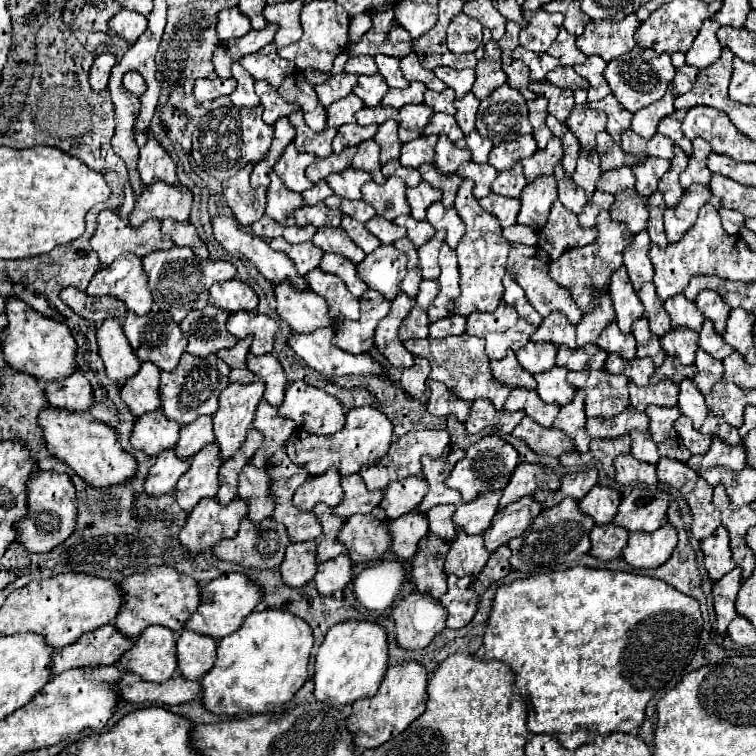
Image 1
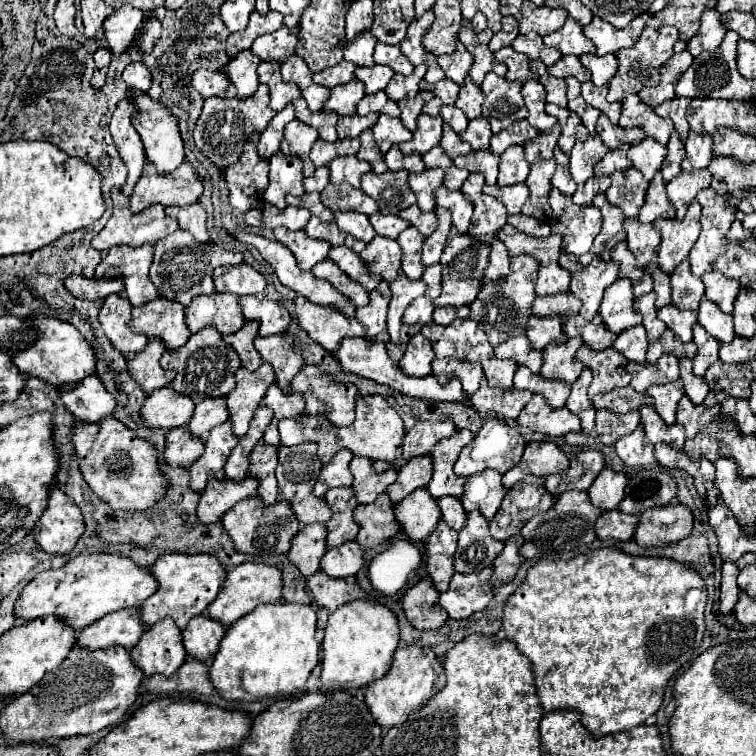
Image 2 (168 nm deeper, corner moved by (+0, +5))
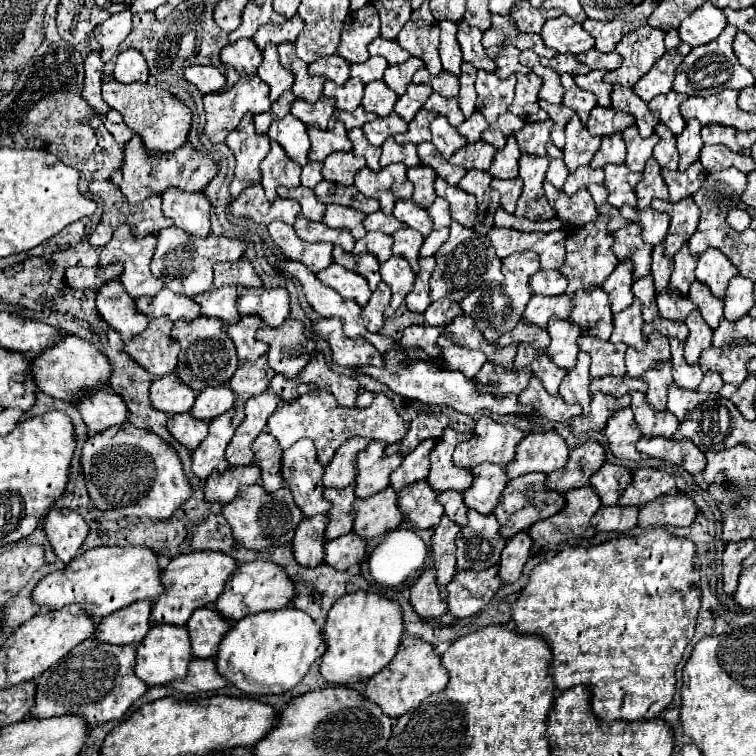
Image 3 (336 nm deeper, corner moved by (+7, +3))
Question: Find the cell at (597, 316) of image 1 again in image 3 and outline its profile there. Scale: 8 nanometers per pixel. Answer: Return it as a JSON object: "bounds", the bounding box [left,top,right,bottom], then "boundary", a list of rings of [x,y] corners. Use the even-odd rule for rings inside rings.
{"bounds":[561,216,619,294],"boundary":[[[597,216],[597,220],[593,224],[585,224],[581,228],[571,230],[571,234],[567,236],[567,258],[565,264],[561,268],[561,274],[567,278],[569,286],[567,286],[567,294],[575,294],[579,290],[585,292],[593,292],[593,288],[601,288],[603,282],[607,280],[607,276],[615,270],[615,266],[619,264],[615,252],[611,250],[613,246],[613,236],[607,232],[607,216]]]}

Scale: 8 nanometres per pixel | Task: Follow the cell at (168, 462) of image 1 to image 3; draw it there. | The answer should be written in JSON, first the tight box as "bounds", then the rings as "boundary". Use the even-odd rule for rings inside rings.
{"bounds":[167,412,207,452],"boundary":[[[189,412],[171,416],[167,422],[167,430],[189,452],[195,452],[203,442],[203,438],[207,436],[207,424],[203,424],[201,420],[195,420]]]}

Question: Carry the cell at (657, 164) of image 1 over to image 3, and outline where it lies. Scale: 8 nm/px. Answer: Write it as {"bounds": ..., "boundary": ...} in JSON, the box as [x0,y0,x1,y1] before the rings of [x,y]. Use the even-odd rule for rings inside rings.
{"bounds":[623,126,659,172],"boundary":[[[631,126],[631,128],[627,128],[623,132],[623,140],[627,144],[627,160],[625,160],[627,168],[633,170],[633,172],[643,172],[645,162],[651,158],[653,148],[655,148],[659,136],[653,134],[649,138],[641,138],[639,132],[637,132],[637,128]]]}

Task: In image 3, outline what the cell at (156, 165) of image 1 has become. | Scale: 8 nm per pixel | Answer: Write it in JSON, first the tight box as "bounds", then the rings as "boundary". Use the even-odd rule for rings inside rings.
{"bounds":[103,80,191,154],"boundary":[[[117,80],[103,82],[103,100],[109,104],[109,108],[117,110],[125,124],[141,136],[143,146],[149,154],[157,152],[173,152],[187,140],[187,132],[191,126],[191,110],[179,100],[173,98],[169,92],[165,92],[159,86],[151,84],[119,84]]]}

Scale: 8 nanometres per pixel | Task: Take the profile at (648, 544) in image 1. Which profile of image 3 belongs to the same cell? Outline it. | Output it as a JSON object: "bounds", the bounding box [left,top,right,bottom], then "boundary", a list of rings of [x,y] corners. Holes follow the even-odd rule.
{"bounds":[639,494,697,526],"boundary":[[[667,494],[651,500],[639,510],[639,526],[689,526],[697,516],[697,508],[687,494]]]}

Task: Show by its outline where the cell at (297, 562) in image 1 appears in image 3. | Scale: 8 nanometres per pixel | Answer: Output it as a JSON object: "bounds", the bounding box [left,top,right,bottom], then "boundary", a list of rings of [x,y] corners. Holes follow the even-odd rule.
{"bounds":[291,516,329,568],"boundary":[[[313,516],[313,518],[303,518],[301,524],[295,528],[295,538],[291,546],[299,566],[315,568],[323,562],[327,522],[329,522],[327,516]]]}

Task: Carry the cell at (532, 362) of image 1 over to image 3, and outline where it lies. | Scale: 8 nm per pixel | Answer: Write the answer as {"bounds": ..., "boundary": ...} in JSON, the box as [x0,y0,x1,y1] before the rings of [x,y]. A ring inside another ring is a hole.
{"bounds":[523,296,571,328],"boundary":[[[533,296],[525,308],[523,322],[537,328],[547,328],[551,318],[567,320],[571,312],[571,296]]]}

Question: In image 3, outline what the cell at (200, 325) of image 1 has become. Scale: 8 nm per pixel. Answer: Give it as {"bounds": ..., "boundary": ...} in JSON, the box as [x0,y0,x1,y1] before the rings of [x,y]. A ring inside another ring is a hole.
{"bounds":[193,286,241,324],"boundary":[[[225,286],[225,288],[197,294],[193,300],[201,306],[201,316],[205,316],[205,318],[215,316],[225,324],[237,324],[237,320],[241,318],[235,308],[237,290],[233,286]]]}

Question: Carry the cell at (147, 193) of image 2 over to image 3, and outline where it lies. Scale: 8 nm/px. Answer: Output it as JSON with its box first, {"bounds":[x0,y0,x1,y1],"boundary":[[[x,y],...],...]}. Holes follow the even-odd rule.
{"bounds":[119,134,217,204],"boundary":[[[135,134],[129,140],[129,144],[123,148],[121,172],[123,172],[123,182],[119,188],[125,194],[127,202],[141,204],[141,200],[149,196],[161,196],[167,188],[181,188],[183,192],[201,192],[209,184],[209,180],[217,174],[217,166],[205,154],[197,152],[189,142],[177,148],[175,152],[147,156],[141,138]]]}

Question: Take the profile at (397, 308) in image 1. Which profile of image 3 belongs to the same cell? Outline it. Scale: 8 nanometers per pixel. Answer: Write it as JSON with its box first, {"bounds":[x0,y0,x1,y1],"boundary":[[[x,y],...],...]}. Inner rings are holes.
{"bounds":[381,256,415,318],"boundary":[[[391,256],[387,262],[381,264],[381,276],[383,276],[383,282],[389,284],[391,294],[393,294],[391,304],[385,310],[385,318],[391,318],[395,314],[395,310],[403,304],[409,290],[413,290],[415,274],[413,274],[409,262],[405,262],[405,258]]]}

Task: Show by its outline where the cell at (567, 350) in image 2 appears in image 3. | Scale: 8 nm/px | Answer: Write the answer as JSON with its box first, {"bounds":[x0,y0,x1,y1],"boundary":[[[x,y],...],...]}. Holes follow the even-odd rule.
{"bounds":[547,320,581,370],"boundary":[[[551,320],[547,328],[551,336],[551,346],[547,348],[547,356],[561,366],[563,370],[573,370],[573,364],[577,362],[579,346],[577,338],[581,336],[577,324],[571,324],[567,320]]]}

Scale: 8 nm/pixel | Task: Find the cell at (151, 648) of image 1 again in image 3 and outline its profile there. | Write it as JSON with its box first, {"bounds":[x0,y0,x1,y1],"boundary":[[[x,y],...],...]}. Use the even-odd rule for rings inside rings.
{"bounds":[135,624,191,686],"boundary":[[[157,624],[147,632],[143,642],[137,646],[135,672],[147,686],[165,686],[187,674],[189,660],[191,660],[191,644],[189,644],[189,634],[185,626]]]}

